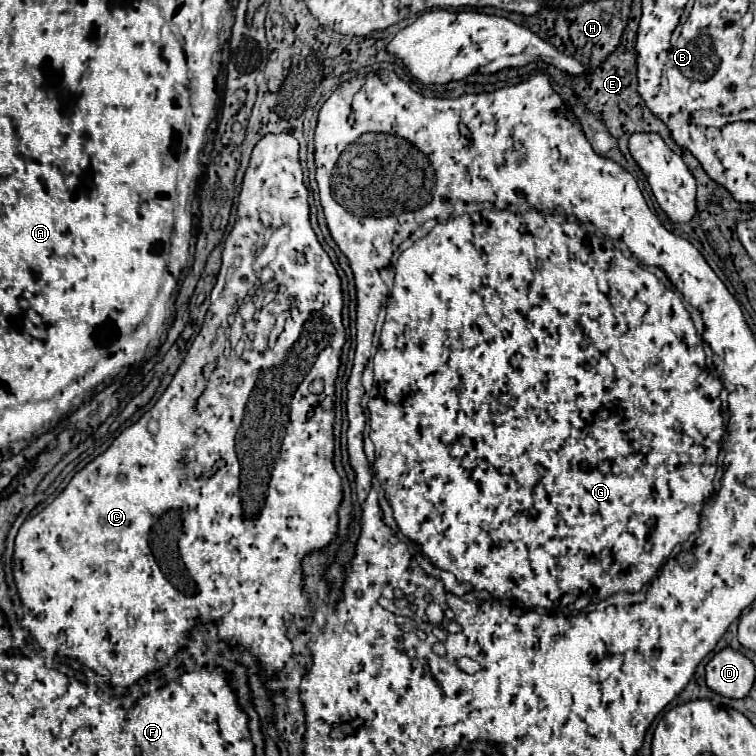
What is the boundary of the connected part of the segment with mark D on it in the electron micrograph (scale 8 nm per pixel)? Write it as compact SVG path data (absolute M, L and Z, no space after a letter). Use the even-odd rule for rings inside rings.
M723 649L713 655L705 667L707 687L729 699L745 699L753 687L753 663L735 649Z

